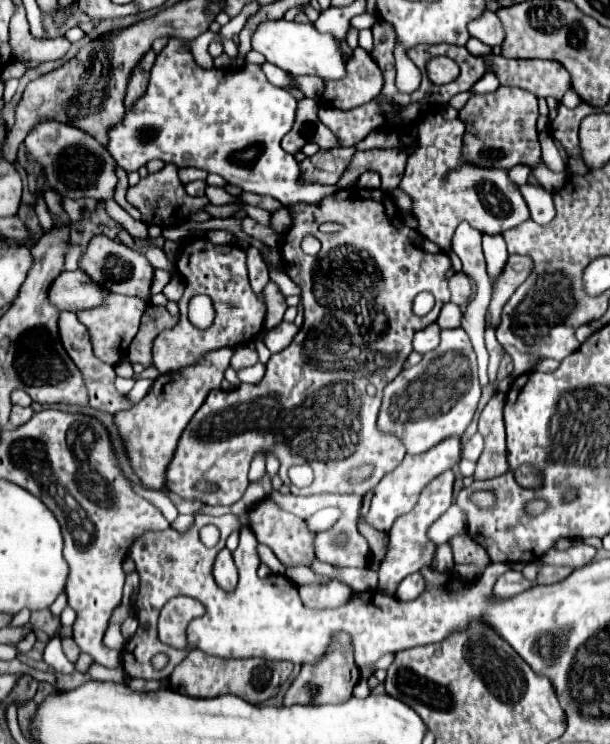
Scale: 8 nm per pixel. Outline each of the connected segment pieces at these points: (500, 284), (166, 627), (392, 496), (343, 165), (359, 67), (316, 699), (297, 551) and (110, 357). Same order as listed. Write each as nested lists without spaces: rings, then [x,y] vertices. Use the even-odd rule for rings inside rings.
[[[509,256],[505,262],[505,270],[501,270],[493,280],[493,296],[489,304],[489,324],[497,328],[501,322],[501,313],[505,302],[517,290],[517,286],[527,278],[531,268],[531,260],[527,256]]]
[[[177,596],[169,600],[159,616],[159,640],[170,645],[173,648],[185,649],[187,647],[186,629],[187,624],[201,616],[205,608],[185,596]]]
[[[445,440],[443,444],[437,444],[437,448],[433,448],[429,452],[423,452],[417,456],[405,456],[405,460],[375,486],[375,492],[373,492],[371,504],[369,504],[369,514],[365,520],[371,526],[375,526],[377,530],[387,532],[393,526],[393,520],[397,520],[397,516],[403,516],[405,512],[413,510],[413,506],[419,500],[421,490],[433,478],[437,478],[441,472],[451,470],[459,462],[459,458],[461,458],[461,442],[459,440]]]
[[[329,148],[319,150],[313,156],[307,156],[301,162],[301,180],[319,182],[319,184],[337,184],[341,174],[347,170],[353,148]]]
[[[353,50],[353,58],[347,62],[347,68],[349,68],[349,72],[347,72],[345,80],[327,80],[325,82],[323,94],[335,94],[335,98],[323,100],[323,104],[329,104],[329,106],[339,108],[339,110],[351,110],[351,108],[357,108],[361,104],[367,104],[369,100],[373,100],[381,94],[383,76],[381,76],[379,66],[373,62],[373,58],[369,54],[365,54],[363,50]]]
[[[337,634],[337,640],[333,640],[333,648],[321,656],[321,660],[315,666],[303,664],[297,678],[291,682],[289,690],[285,692],[283,706],[293,704],[341,704],[351,698],[353,684],[359,682],[359,668],[353,662],[353,646],[349,644],[349,636]]]
[[[265,498],[265,500],[257,502],[257,504],[253,504],[247,514],[249,514],[249,528],[253,530],[253,534],[255,534],[255,530],[257,530],[257,540],[259,540],[261,544],[269,546],[269,548],[273,550],[273,554],[275,554],[287,568],[289,568],[289,566],[311,566],[311,562],[315,560],[315,548],[313,548],[315,532],[311,532],[311,530],[307,528],[305,520],[301,520],[301,518],[297,518],[297,516],[281,510],[271,498]]]
[[[107,292],[107,302],[103,304],[103,308],[93,308],[93,310],[81,310],[77,312],[77,318],[81,324],[87,326],[89,334],[91,334],[91,344],[93,344],[93,352],[99,360],[117,366],[125,354],[127,348],[133,340],[133,336],[139,330],[141,324],[141,316],[147,308],[147,302],[143,298],[133,298],[133,296],[121,296],[121,294],[113,294]]]

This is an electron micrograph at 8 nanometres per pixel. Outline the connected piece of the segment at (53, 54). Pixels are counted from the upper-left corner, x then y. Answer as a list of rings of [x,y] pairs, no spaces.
[[[17,2],[17,14],[13,14],[9,32],[9,44],[13,50],[15,60],[59,60],[67,54],[69,42],[65,38],[53,38],[53,40],[39,40],[29,36],[29,22],[25,18],[23,2]]]

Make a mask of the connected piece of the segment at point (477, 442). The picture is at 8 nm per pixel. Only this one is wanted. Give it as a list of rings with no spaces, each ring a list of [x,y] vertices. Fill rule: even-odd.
[[[475,434],[469,438],[467,444],[463,444],[463,458],[467,460],[477,460],[483,452],[483,438],[481,434]]]

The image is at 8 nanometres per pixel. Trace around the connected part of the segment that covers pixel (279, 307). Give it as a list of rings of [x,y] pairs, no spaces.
[[[269,282],[263,290],[263,300],[267,304],[267,316],[265,316],[265,328],[275,328],[281,320],[283,320],[283,314],[287,310],[287,304],[285,304],[285,296],[279,292],[279,288]]]

